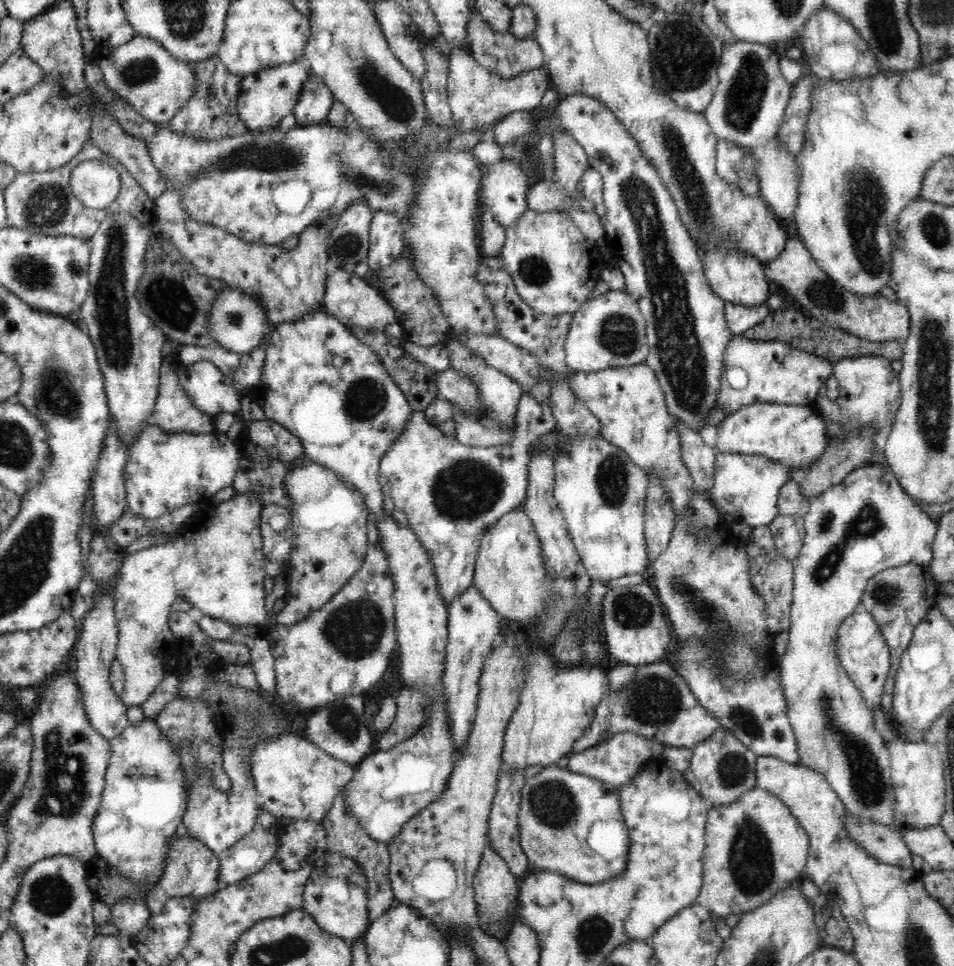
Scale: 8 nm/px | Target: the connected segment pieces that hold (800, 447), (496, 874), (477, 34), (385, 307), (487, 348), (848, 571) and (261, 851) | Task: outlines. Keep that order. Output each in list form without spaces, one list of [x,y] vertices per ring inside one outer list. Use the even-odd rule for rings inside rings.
[[[760,402],[749,404],[717,424],[716,446],[721,453],[742,453],[743,455],[764,455],[774,461],[788,465],[788,468],[808,468],[815,463],[824,452],[827,445],[827,424],[814,405],[774,404]]]
[[[489,844],[484,848],[478,871],[473,878],[473,887],[475,890],[475,901],[477,902],[477,925],[491,937],[496,937],[496,926],[504,920],[512,908],[515,908],[518,898],[518,882],[506,861],[498,856],[498,853]]]
[[[474,12],[474,16],[470,15],[467,35],[466,41],[470,42],[469,53],[478,61],[478,64],[502,78],[514,78],[523,72],[540,68],[545,64],[543,50],[532,35],[517,38],[510,32],[496,32],[486,24],[478,12]]]
[[[342,268],[328,274],[323,305],[331,316],[337,318],[339,322],[344,323],[347,328],[360,327],[360,329],[364,329],[364,331],[374,329],[374,331],[385,332],[387,324],[398,322],[398,317],[396,317],[394,309],[381,298],[381,293],[378,289],[370,286],[370,284],[360,276],[351,274]],[[344,302],[356,304],[356,310],[354,310],[354,314],[352,314],[350,318],[344,318],[344,314],[342,314],[342,304],[344,304]]]
[[[452,332],[450,338],[456,335],[459,336],[463,345],[480,355],[488,363],[488,366],[495,367],[496,370],[510,377],[512,381],[520,383],[522,394],[517,406],[515,433],[511,441],[491,447],[462,444],[455,436],[448,437],[437,426],[431,425],[423,412],[412,411],[401,435],[394,439],[379,464],[379,483],[383,494],[389,495],[395,506],[406,513],[409,527],[412,527],[414,533],[418,535],[420,543],[426,547],[430,561],[434,565],[434,575],[438,579],[438,591],[446,604],[457,599],[458,595],[470,588],[475,574],[475,562],[482,536],[494,527],[494,524],[501,520],[502,516],[522,509],[529,483],[529,447],[536,443],[540,437],[556,429],[557,426],[552,409],[547,404],[538,402],[530,393],[531,388],[538,382],[539,364],[529,350],[512,344],[500,334],[488,336],[481,333],[460,332],[460,334],[455,334]]]
[[[872,460],[867,465],[853,470],[842,482],[832,485],[828,490],[822,492],[818,498],[812,500],[803,511],[803,520],[805,526],[805,538],[800,550],[800,556],[794,561],[793,573],[793,599],[791,604],[789,639],[785,653],[781,656],[779,666],[779,680],[786,697],[788,705],[788,719],[794,729],[794,735],[798,740],[798,755],[800,755],[800,765],[814,769],[816,772],[823,774],[827,784],[836,792],[839,799],[845,806],[845,810],[850,811],[858,819],[870,819],[878,823],[892,825],[895,827],[894,814],[894,783],[892,783],[890,754],[887,750],[888,743],[878,733],[875,728],[875,721],[872,709],[866,704],[862,693],[856,688],[856,685],[850,680],[848,673],[840,664],[837,655],[837,638],[840,625],[856,610],[861,609],[861,600],[868,581],[884,569],[900,566],[901,564],[914,563],[915,565],[929,566],[933,557],[933,542],[937,533],[938,521],[928,517],[926,512],[922,511],[913,498],[910,498],[902,485],[898,482],[896,475],[886,466]]]
[[[259,826],[246,833],[219,856],[218,880],[228,885],[234,884],[261,871],[270,860],[274,860],[281,834],[281,828],[266,830]]]

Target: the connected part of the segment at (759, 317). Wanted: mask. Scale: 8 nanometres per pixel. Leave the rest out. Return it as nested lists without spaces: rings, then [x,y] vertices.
[[[725,304],[726,324],[732,336],[741,336],[744,331],[765,320],[771,312],[768,304],[760,304],[752,308],[742,304]]]

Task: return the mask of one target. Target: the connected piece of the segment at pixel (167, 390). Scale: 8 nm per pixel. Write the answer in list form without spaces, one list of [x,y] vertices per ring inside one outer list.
[[[162,362],[158,396],[152,421],[170,434],[215,432],[214,417],[194,406],[180,385],[176,365]]]

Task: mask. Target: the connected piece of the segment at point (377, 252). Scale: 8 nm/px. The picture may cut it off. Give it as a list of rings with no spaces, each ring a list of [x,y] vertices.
[[[375,211],[373,213],[369,232],[370,246],[366,260],[370,269],[380,271],[384,268],[388,268],[390,264],[403,256],[404,248],[406,248],[402,235],[404,229],[405,227],[398,216],[388,211]]]

